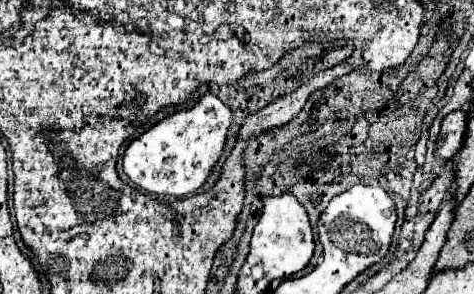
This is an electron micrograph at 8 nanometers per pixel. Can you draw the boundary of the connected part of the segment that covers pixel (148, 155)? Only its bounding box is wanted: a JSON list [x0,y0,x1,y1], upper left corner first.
[124,94,232,196]

